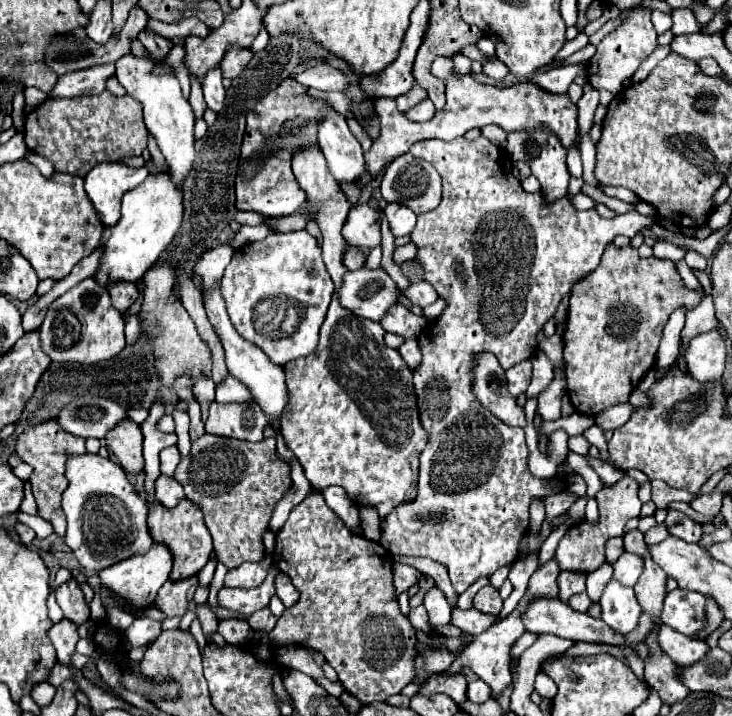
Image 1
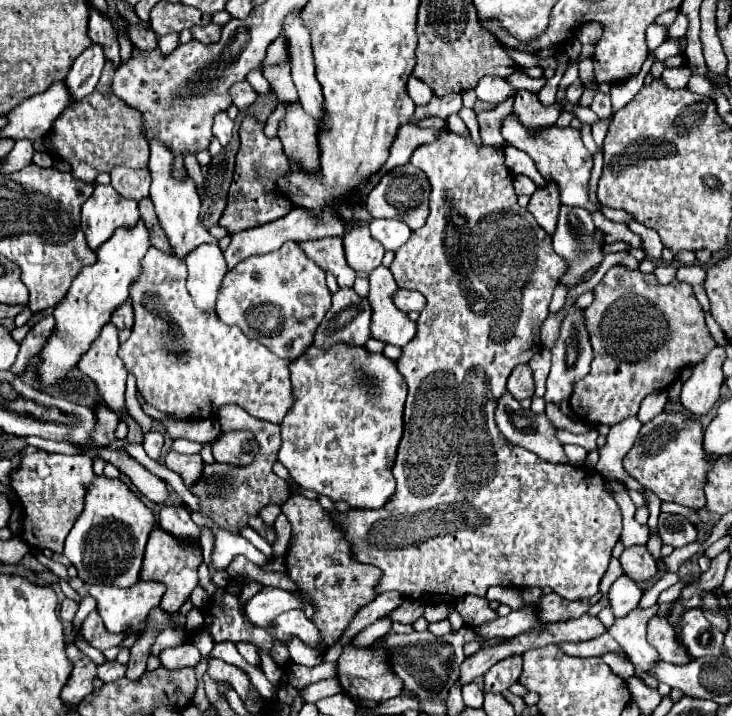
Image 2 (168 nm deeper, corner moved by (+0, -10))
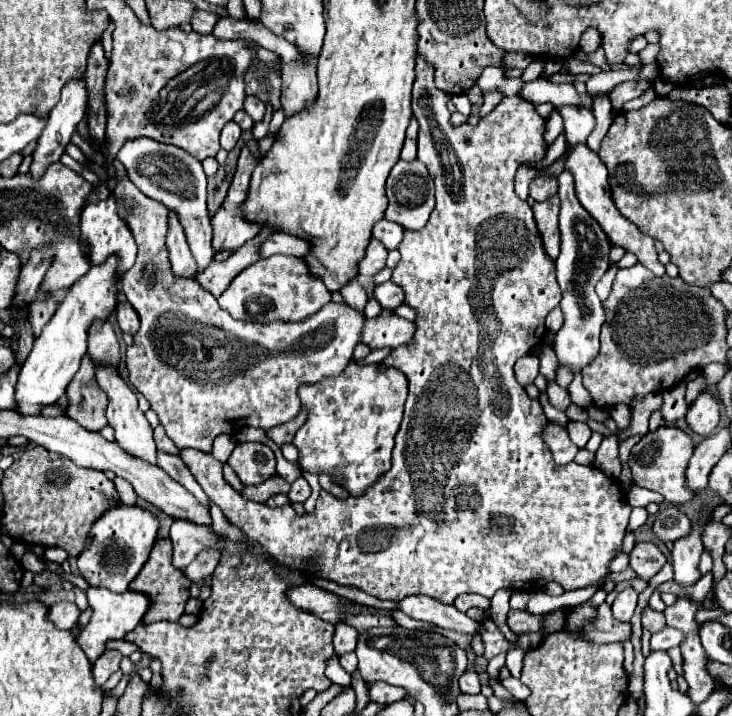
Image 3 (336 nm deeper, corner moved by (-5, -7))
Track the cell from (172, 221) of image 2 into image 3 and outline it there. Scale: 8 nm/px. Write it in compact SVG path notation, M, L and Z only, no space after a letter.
M170 213L170 229L168 229L168 257L172 265L172 273L176 277L194 277L196 275L196 259L192 257L188 249L186 235L182 231L182 225L176 217L176 213Z

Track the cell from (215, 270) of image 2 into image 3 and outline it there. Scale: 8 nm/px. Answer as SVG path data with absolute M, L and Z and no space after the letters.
M146 137L126 141L118 151L116 159L126 167L130 181L144 195L152 197L154 201L160 201L168 209L176 209L176 215L184 225L190 251L196 257L198 271L204 271L214 261L214 251L212 251L212 225L206 211L206 173L202 169L202 163L174 145L164 145Z

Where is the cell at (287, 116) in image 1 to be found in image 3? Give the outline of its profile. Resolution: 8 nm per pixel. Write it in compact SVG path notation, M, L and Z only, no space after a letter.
M242 149L238 157L238 167L232 177L228 195L220 209L212 215L212 247L214 251L230 251L234 253L238 247L242 247L246 241L256 237L262 229L260 223L250 223L242 217L242 203L248 195L248 183L252 177L252 171L256 167L256 159L248 149Z

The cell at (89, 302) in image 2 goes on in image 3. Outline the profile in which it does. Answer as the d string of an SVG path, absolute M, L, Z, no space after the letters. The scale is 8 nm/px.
M108 257L104 265L90 267L90 271L72 285L54 317L34 341L34 349L24 361L16 383L16 411L20 411L20 415L38 415L42 407L56 403L66 393L70 379L80 367L80 359L86 353L88 325L96 319L108 319L108 315L116 307L116 265L118 259Z

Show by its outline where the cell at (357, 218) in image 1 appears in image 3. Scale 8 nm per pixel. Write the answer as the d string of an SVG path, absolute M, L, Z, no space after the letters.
M372 239L370 245L368 245L368 249L366 249L364 259L362 259L360 265L358 265L358 273L360 273L360 275L370 275L370 277L374 277L374 275L380 273L384 267L386 267L386 249L384 249L384 245L380 245L380 241Z

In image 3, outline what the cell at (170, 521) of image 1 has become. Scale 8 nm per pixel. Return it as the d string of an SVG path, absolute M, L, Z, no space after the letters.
M170 539L158 541L150 553L150 559L144 563L144 569L138 573L138 577L130 585L132 591L144 593L150 599L150 607L148 607L142 623L156 623L156 621L174 623L174 621L178 621L180 615L184 613L184 605L190 597L188 587L190 587L190 579L186 579L186 575L172 565L172 541Z

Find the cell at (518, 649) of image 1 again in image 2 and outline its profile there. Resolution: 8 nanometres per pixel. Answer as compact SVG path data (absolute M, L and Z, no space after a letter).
M511 656L499 660L487 674L485 674L485 692L505 692L511 684L519 680L521 674L521 656Z

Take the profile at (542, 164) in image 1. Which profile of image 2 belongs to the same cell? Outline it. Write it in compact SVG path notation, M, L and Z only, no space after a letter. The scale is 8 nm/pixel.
M547 182L545 186L535 190L535 194L529 200L527 210L535 216L539 226L545 228L545 232L553 234L555 232L555 224L557 224L557 216L559 216L559 206L561 206L561 202L559 202L557 184Z

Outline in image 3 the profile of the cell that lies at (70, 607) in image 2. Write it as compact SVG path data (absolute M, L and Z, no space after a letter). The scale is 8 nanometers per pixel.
M60 601L48 609L48 619L60 629L72 629L72 625L78 621L78 617L80 617L78 607L68 601Z

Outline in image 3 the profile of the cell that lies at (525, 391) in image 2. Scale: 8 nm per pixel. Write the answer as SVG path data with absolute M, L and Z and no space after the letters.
M524 355L524 357L520 357L520 361L516 361L516 365L514 365L514 373L516 373L518 383L520 383L520 385L532 383L534 377L538 375L538 365L540 365L540 361L538 361L538 357L534 357L534 355Z

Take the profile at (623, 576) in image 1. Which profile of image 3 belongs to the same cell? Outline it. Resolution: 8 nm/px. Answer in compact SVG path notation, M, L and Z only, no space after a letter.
M632 587L620 591L610 607L612 617L616 617L616 621L630 621L636 609L636 599L638 599L638 593Z

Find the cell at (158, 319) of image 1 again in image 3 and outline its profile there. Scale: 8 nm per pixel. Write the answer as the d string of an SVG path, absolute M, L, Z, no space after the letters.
M114 161L114 167L118 173L118 181L112 191L116 197L116 207L120 219L126 221L138 245L138 259L122 277L122 291L142 321L138 333L134 335L134 345L126 351L128 381L132 381L132 385L136 385L138 391L148 399L150 409L156 411L166 435L176 443L178 449L212 453L212 441L220 433L236 433L240 427L260 427L268 431L294 419L302 407L298 396L300 385L312 385L324 377L342 373L344 365L352 361L352 351L360 341L364 315L356 313L346 303L330 301L318 313L300 323L274 321L260 325L234 319L228 311L220 309L218 301L200 285L196 285L194 279L174 277L166 251L170 209L146 197L128 179L126 169L118 161Z

